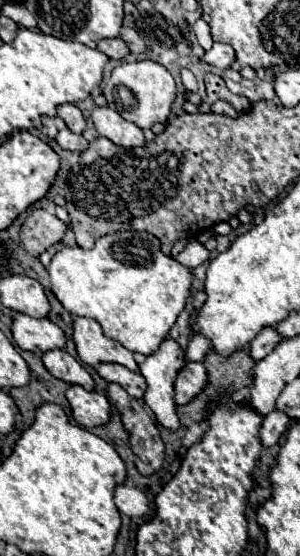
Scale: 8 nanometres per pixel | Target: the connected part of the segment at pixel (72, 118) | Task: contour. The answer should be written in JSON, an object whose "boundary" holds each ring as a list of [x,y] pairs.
{"boundary":[[[62,104],[56,108],[58,116],[66,122],[66,126],[74,132],[74,134],[80,134],[84,128],[86,128],[86,122],[84,122],[84,116],[82,112],[78,110],[78,106],[74,104]]]}

